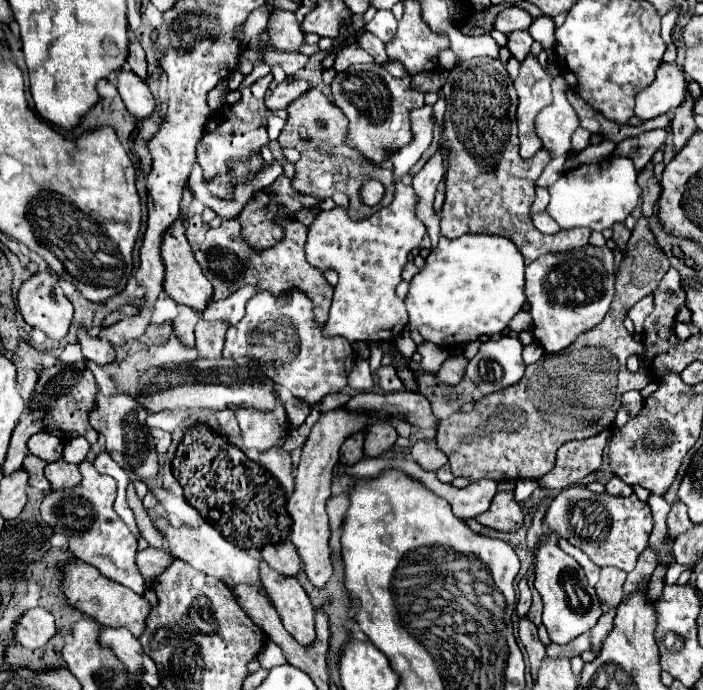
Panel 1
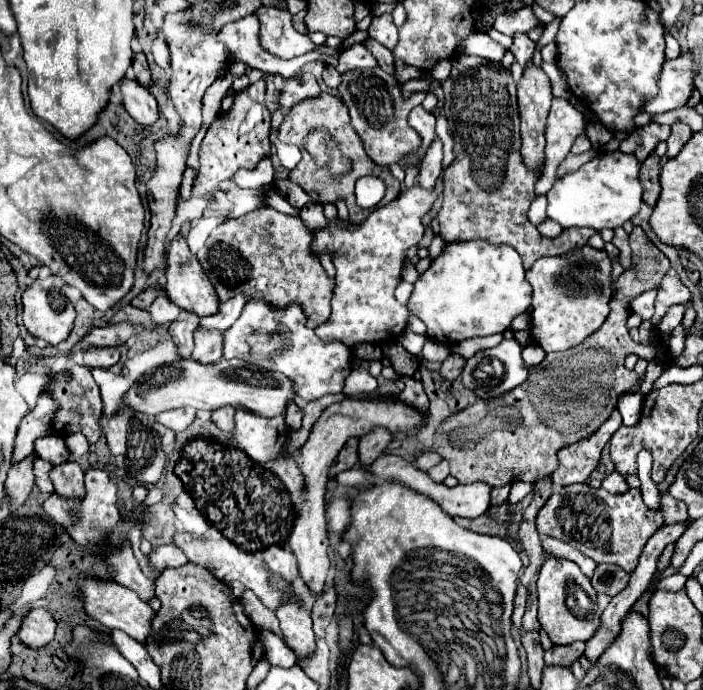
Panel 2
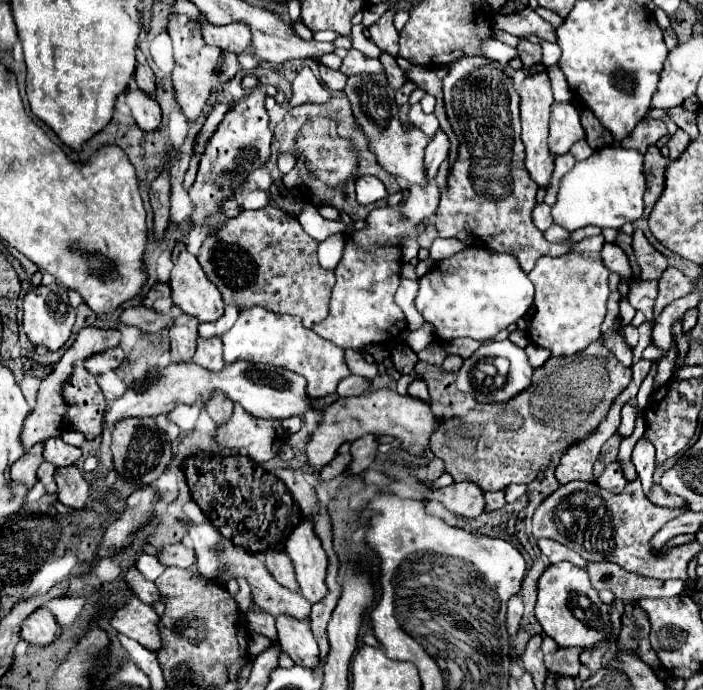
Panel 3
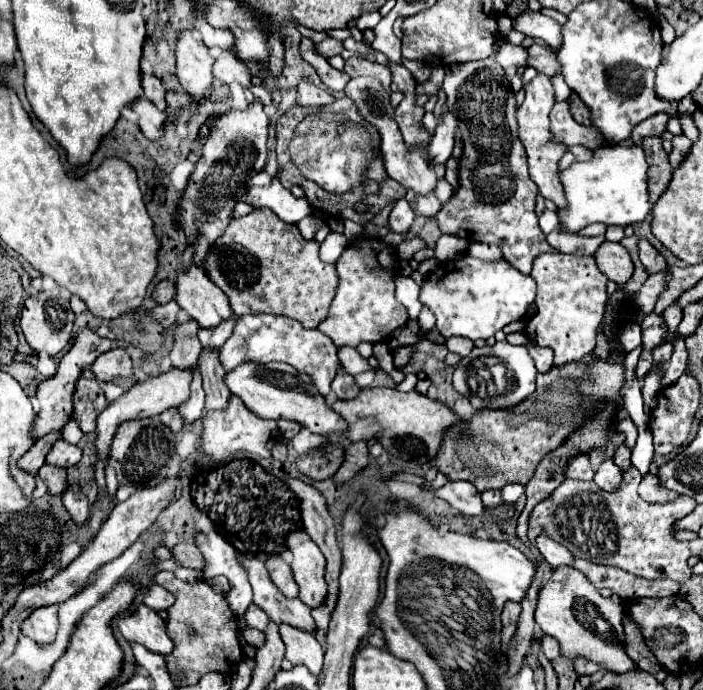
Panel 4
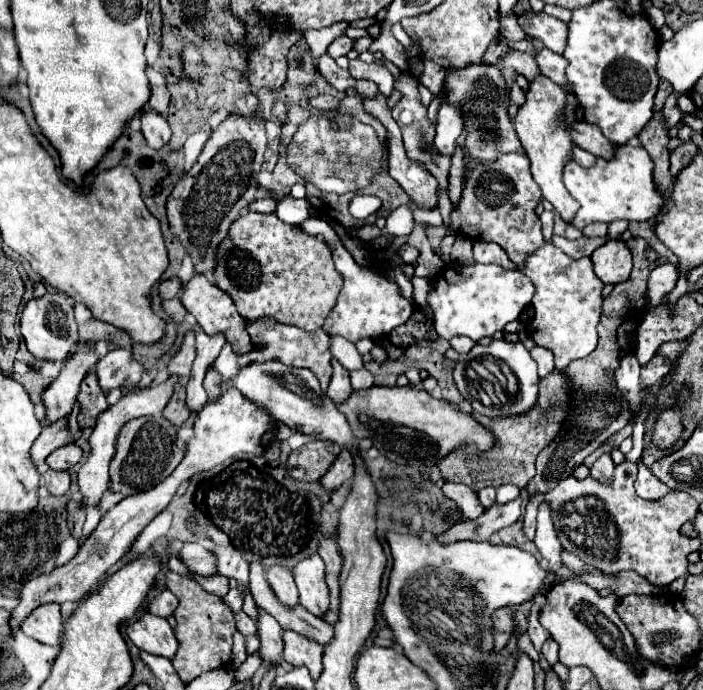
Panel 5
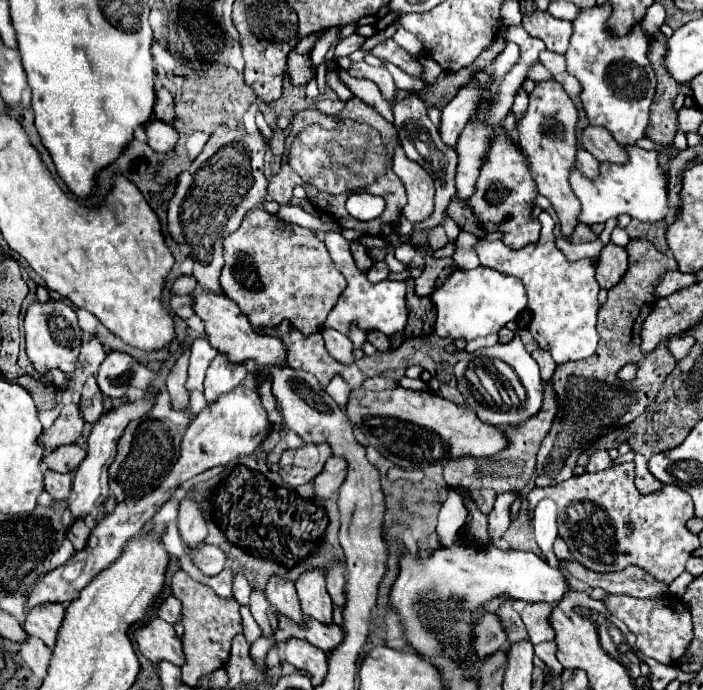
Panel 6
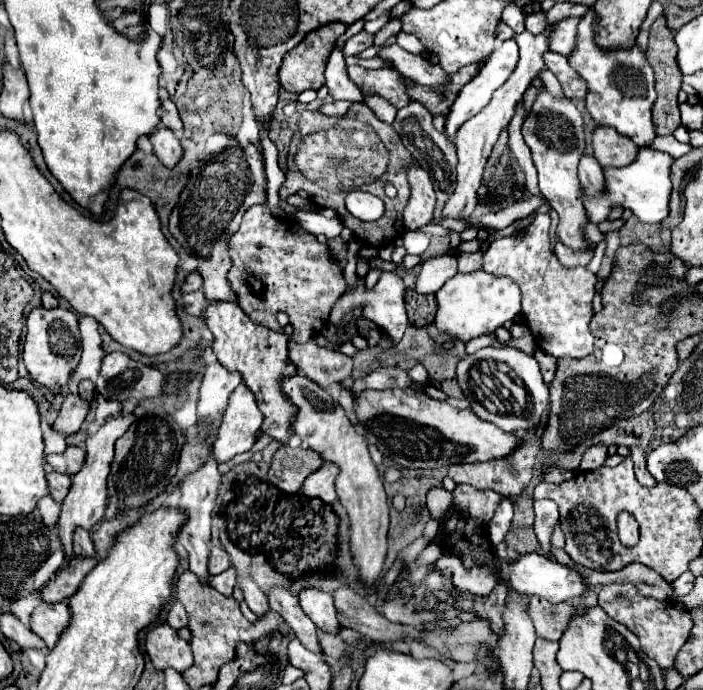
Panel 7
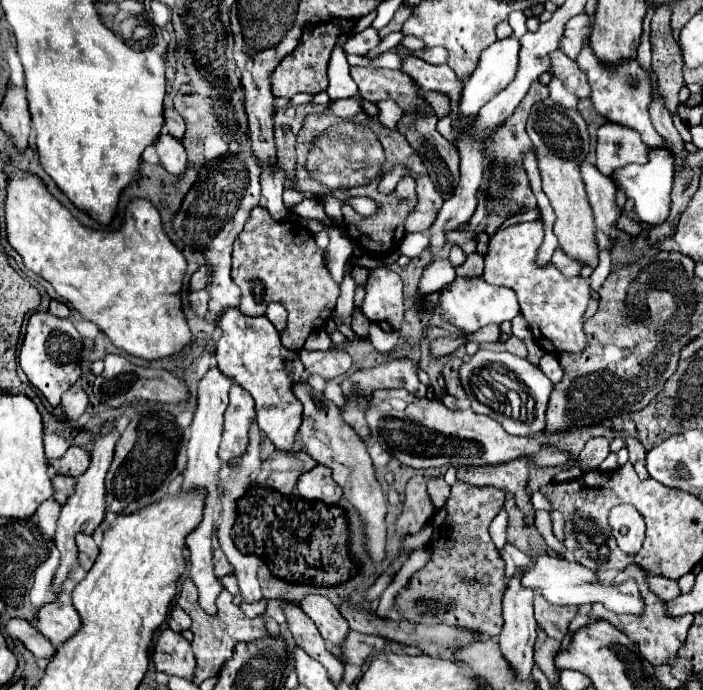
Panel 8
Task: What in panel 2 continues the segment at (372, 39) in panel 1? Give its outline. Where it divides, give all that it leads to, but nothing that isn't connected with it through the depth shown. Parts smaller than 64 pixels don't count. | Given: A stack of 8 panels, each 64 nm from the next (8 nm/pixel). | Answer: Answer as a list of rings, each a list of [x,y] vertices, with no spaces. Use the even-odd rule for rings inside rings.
[[[366,38],[366,40],[364,40],[364,46],[366,46],[366,48],[372,52],[372,56],[378,60],[378,66],[380,66],[384,72],[392,74],[392,70],[394,70],[394,56],[392,56],[392,52],[390,52],[388,48],[384,48],[380,42],[372,40],[372,38]]]

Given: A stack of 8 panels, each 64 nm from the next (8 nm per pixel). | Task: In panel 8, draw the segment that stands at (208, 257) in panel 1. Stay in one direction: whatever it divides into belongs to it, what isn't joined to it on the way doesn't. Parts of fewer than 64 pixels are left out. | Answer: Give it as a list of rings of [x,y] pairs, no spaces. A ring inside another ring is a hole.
[[[264,206],[252,208],[252,216],[248,216],[248,224],[244,224],[244,230],[234,240],[232,280],[242,290],[242,302],[240,302],[242,314],[246,314],[246,316],[266,316],[266,308],[272,302],[278,302],[286,308],[288,326],[280,336],[282,336],[282,344],[288,350],[294,350],[294,352],[302,350],[306,338],[330,320],[330,314],[332,314],[336,300],[340,296],[340,284],[334,282],[334,278],[332,278],[332,274],[326,266],[324,250],[320,250],[314,242],[314,234],[310,230],[306,230],[304,224],[298,222],[298,220],[276,222]]]

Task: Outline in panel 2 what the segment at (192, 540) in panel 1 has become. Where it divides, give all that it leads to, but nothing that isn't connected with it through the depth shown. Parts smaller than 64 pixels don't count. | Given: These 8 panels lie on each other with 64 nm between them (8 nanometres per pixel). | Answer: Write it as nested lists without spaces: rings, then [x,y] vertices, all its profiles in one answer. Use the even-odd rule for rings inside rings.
[[[178,532],[174,536],[174,546],[180,548],[188,560],[196,566],[206,568],[208,572],[212,572],[218,580],[222,580],[224,584],[230,584],[232,580],[242,582],[246,588],[250,588],[266,608],[276,610],[282,594],[276,592],[270,584],[268,584],[268,574],[266,574],[266,564],[262,560],[262,552],[244,552],[240,548],[236,548],[230,540],[226,538],[212,538],[212,536],[192,536],[190,532]]]

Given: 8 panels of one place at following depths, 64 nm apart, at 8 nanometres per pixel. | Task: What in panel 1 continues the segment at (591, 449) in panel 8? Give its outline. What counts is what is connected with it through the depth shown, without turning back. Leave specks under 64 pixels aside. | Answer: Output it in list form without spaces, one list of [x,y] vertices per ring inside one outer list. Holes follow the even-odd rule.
[[[612,476],[612,480],[606,484],[606,492],[612,496],[632,496],[634,494],[634,490],[628,484],[624,484],[618,476]]]

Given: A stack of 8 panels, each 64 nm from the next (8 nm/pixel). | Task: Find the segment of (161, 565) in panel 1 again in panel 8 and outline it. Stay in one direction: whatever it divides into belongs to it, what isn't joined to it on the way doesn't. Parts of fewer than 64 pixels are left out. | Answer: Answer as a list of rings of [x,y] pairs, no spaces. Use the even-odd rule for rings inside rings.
[[[214,550],[214,574],[216,576],[224,576],[224,574],[230,574],[232,572],[232,566],[228,564],[226,556],[222,550]]]

